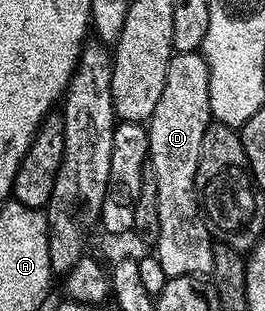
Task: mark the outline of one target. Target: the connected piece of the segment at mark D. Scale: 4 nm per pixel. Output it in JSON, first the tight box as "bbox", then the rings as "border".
{"bbox":[148,51,215,278],"border":[[[201,51],[174,52],[168,62],[164,90],[160,90],[160,102],[156,102],[156,110],[148,121],[149,162],[156,172],[156,199],[160,214],[160,238],[156,245],[156,255],[160,266],[164,266],[167,278],[206,278],[213,270],[215,245],[209,227],[200,215],[198,194],[194,190],[204,130],[212,123],[209,81],[210,68]]]}

